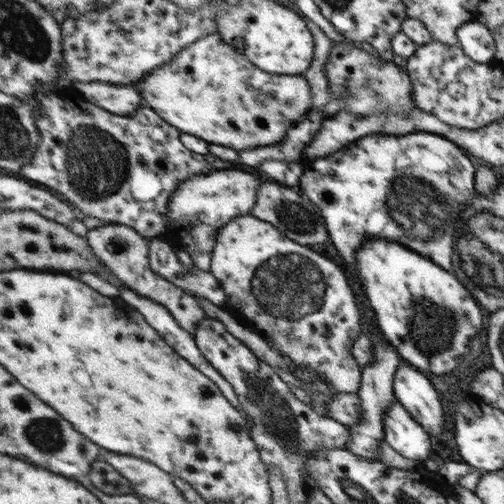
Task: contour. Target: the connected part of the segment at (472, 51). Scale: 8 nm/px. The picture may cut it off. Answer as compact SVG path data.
M479 20L472 21L472 24L459 27L458 33L459 46L466 56L469 56L474 62L486 64L494 58L496 46L492 32L488 30Z

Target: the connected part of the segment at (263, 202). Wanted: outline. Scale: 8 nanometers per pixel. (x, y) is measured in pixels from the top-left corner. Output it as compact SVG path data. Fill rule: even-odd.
M263 182L264 188L260 188L260 204L255 204L254 210L250 212L252 216L258 217L259 220L266 220L268 223L275 225L276 228L284 228L284 232L288 232L287 237L290 240L299 241L300 244L324 244L328 240L328 232L324 228L324 218L318 214L316 207L316 220L314 220L314 203L302 196L298 196L296 192L292 192L290 187L280 186L274 182Z

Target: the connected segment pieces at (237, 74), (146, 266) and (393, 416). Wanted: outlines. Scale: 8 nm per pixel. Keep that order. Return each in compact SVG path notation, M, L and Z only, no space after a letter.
M212 33L196 40L176 58L158 71L132 85L141 93L146 106L154 108L164 120L183 133L241 151L267 147L286 138L288 130L298 126L312 108L311 82L303 75L276 75L264 72L239 49L228 44L220 33Z
M108 224L89 229L86 237L99 260L106 264L107 268L131 291L163 304L170 311L173 319L184 330L187 330L190 336L195 336L198 324L207 316L202 307L199 306L196 296L188 294L184 289L168 282L162 275L151 269L149 261L150 237L142 236L128 226L117 224Z
M397 400L387 410L385 421L385 441L396 452L415 462L424 462L424 458L429 458L430 436L428 432Z

